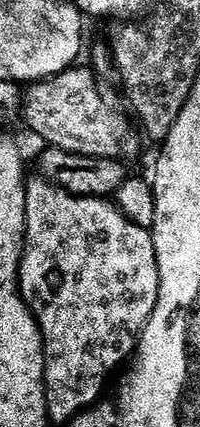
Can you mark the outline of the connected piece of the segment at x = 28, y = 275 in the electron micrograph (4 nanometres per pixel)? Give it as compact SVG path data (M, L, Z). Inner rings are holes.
M47 180L27 183L29 199L28 232L24 257L20 260L18 271L18 288L25 299L30 300L35 294L162 294L160 259L158 257L158 242L153 231L146 226L139 226L128 219L116 205L108 198L83 198L81 194L72 194Z

